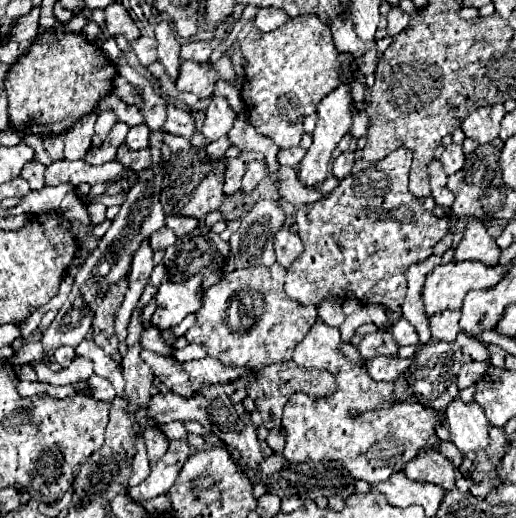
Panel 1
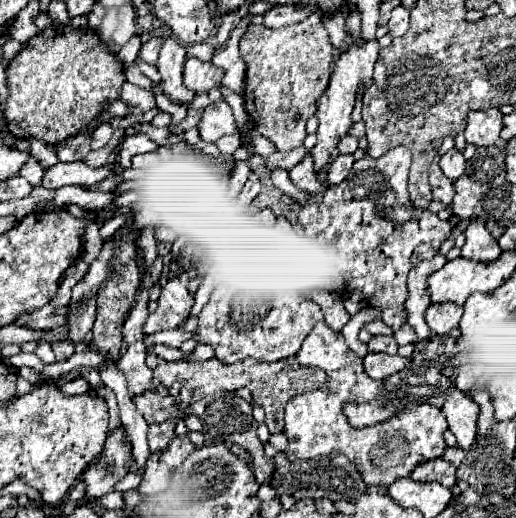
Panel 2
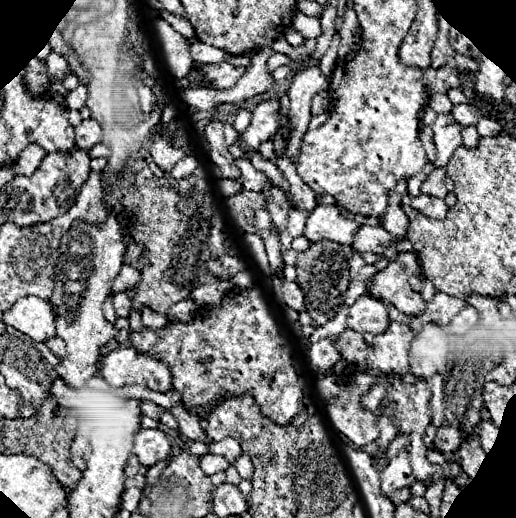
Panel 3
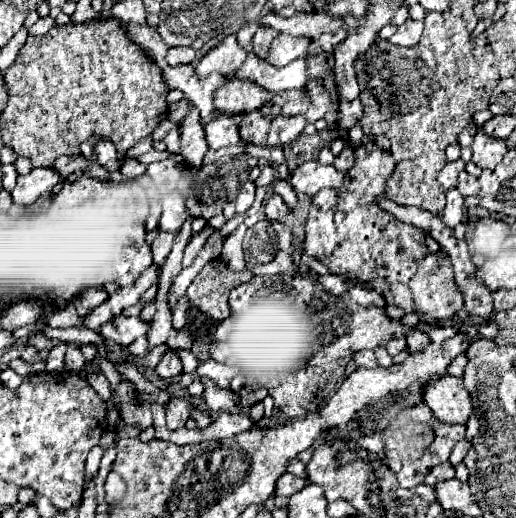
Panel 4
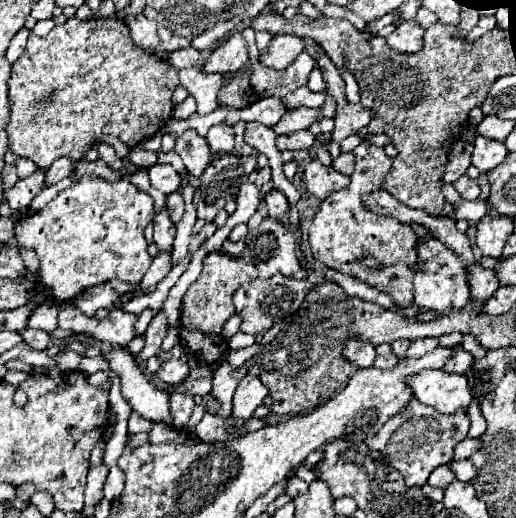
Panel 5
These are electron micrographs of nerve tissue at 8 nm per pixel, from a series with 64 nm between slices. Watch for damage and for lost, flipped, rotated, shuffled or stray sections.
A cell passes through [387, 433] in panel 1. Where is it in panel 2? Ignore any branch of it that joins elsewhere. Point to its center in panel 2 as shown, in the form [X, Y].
[315, 425]

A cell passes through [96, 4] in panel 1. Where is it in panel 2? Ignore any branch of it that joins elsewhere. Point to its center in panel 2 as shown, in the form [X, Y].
[108, 2]

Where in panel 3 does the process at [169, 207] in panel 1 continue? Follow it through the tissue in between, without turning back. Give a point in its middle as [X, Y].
[320, 270]

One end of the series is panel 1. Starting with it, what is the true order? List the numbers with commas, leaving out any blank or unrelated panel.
1, 2, 3, 4, 5

